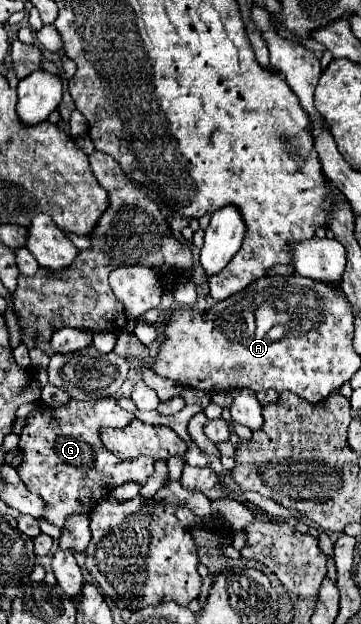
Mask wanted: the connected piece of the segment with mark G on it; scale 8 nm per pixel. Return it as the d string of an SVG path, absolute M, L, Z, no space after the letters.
M110 396L110 398L98 398L98 400L76 400L76 398L70 398L66 406L58 406L58 408L50 408L50 406L46 406L44 402L38 402L38 404L36 404L36 408L34 408L34 410L30 412L30 416L26 418L26 426L22 428L22 434L20 434L18 448L20 448L20 452L22 452L22 464L20 464L16 470L18 470L20 478L22 478L22 482L28 486L28 490L30 490L30 492L36 492L36 494L46 502L44 518L46 518L48 522L52 522L52 524L56 524L56 526L64 526L64 520L66 520L70 514L74 514L74 512L86 512L86 514L88 514L88 512L94 508L94 504L96 504L100 498L108 496L116 486L120 486L120 484L124 484L124 482L130 482L130 480L134 480L134 482L146 482L146 478L152 474L152 468L150 468L150 472L144 472L144 476L142 476L142 460L120 462L112 452L108 452L108 450L102 446L102 442L100 442L100 438L98 438L98 428L100 428L100 426L116 426L116 428L118 428L118 426L126 426L132 418L134 418L134 414L122 410L122 408L118 406L118 400L112 398L112 396Z

